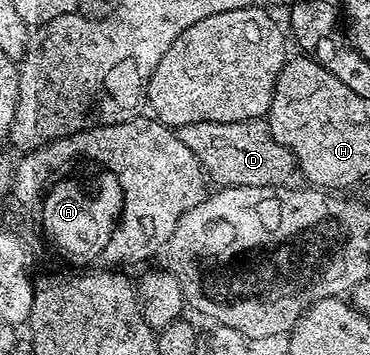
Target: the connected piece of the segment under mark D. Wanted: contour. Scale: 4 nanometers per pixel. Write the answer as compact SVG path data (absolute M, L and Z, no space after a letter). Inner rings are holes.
M265 120L241 121L240 123L188 123L177 126L180 143L196 155L207 178L215 186L239 185L256 191L270 191L275 185L285 185L296 173L292 151L284 147L270 130Z

